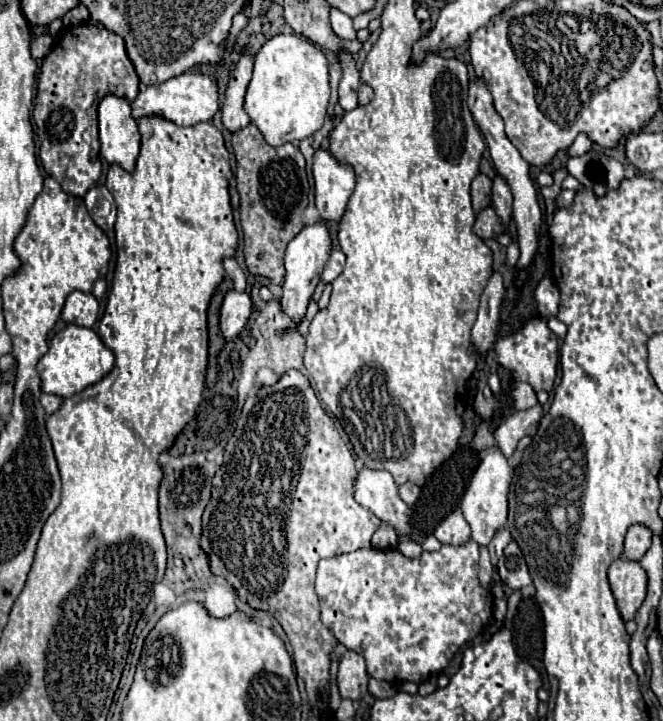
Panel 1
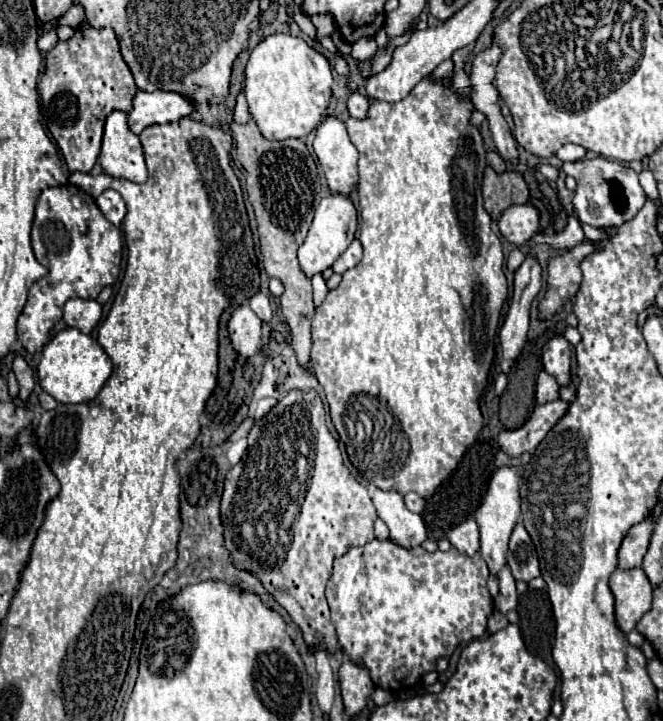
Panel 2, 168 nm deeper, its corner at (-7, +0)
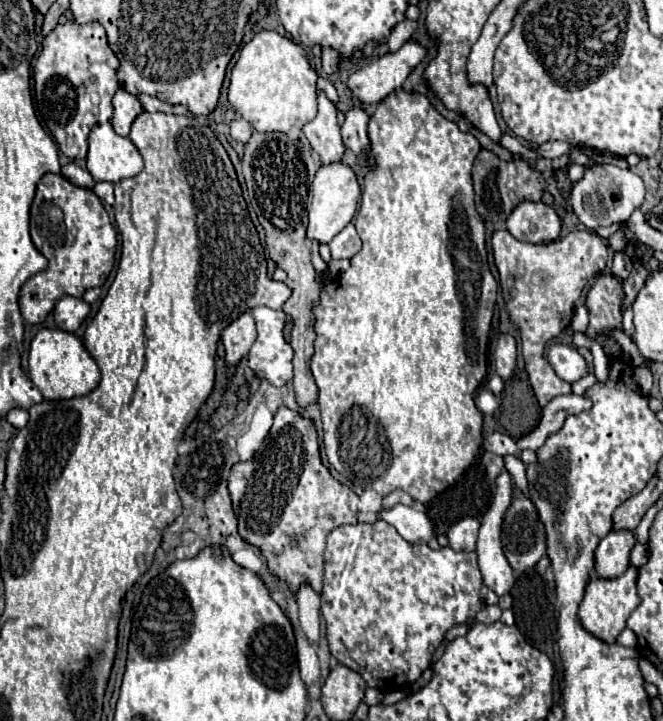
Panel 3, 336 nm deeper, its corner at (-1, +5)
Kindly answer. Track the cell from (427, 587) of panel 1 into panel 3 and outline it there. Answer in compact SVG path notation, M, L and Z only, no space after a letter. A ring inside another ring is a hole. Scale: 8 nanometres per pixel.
M381 518L375 524L347 524L347 526L339 526L335 530L331 530L331 534L327 536L327 548L325 548L325 580L323 580L323 592L321 592L321 612L323 618L327 622L327 640L329 640L329 648L331 654L339 660L339 664L355 670L357 674L361 674L361 678L365 680L367 688L399 688L403 684L413 684L423 670L429 668L431 664L431 656L437 650L439 642L443 640L445 632L459 622L473 622L475 614L483 608L481 602L481 590L483 580L481 580L481 572L477 566L477 554L475 552L455 552L453 548L429 548L427 544L411 544L407 540L403 540L395 528L387 522L383 522Z

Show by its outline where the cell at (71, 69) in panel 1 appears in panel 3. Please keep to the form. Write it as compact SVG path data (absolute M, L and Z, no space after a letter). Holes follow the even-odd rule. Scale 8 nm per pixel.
M67 20L43 38L43 50L33 68L35 108L41 124L57 140L59 150L69 158L87 156L87 136L95 124L107 122L113 114L111 98L119 90L115 70L119 60L107 44L105 30L99 22L77 24Z

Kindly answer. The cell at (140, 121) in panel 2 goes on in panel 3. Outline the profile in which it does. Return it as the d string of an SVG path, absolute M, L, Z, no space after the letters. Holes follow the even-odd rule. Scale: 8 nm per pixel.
M119 88L113 96L113 116L111 116L113 130L119 136L129 136L129 128L139 112L143 112L143 108L141 108L137 96Z

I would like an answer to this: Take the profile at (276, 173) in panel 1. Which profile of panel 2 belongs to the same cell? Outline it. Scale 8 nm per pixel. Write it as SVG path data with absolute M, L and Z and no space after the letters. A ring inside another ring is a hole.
M249 119L245 125L231 123L231 133L237 147L237 159L247 171L247 193L255 209L259 245L263 255L263 267L269 277L277 277L285 291L281 299L281 311L285 323L291 329L293 347L301 365L309 365L311 349L311 321L315 315L315 305L311 299L311 281L299 269L297 247L305 241L309 225L313 221L313 209L321 201L321 183L317 177L317 167L307 151L305 141L269 141L265 139L257 123Z

